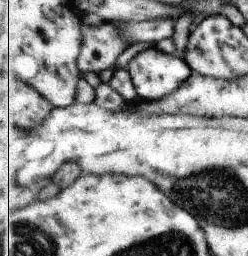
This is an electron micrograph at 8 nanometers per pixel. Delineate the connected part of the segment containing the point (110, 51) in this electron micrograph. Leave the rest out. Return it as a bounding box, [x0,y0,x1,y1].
[78,21,129,73]

